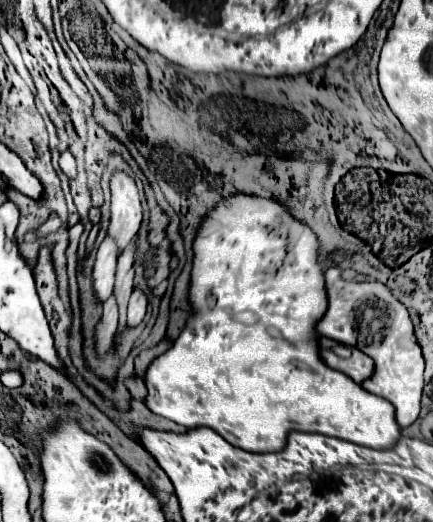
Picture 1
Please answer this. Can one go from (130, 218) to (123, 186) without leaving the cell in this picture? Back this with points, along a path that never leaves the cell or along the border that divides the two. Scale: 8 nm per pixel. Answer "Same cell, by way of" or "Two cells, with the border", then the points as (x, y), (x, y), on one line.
Same cell, by way of (125, 202)

